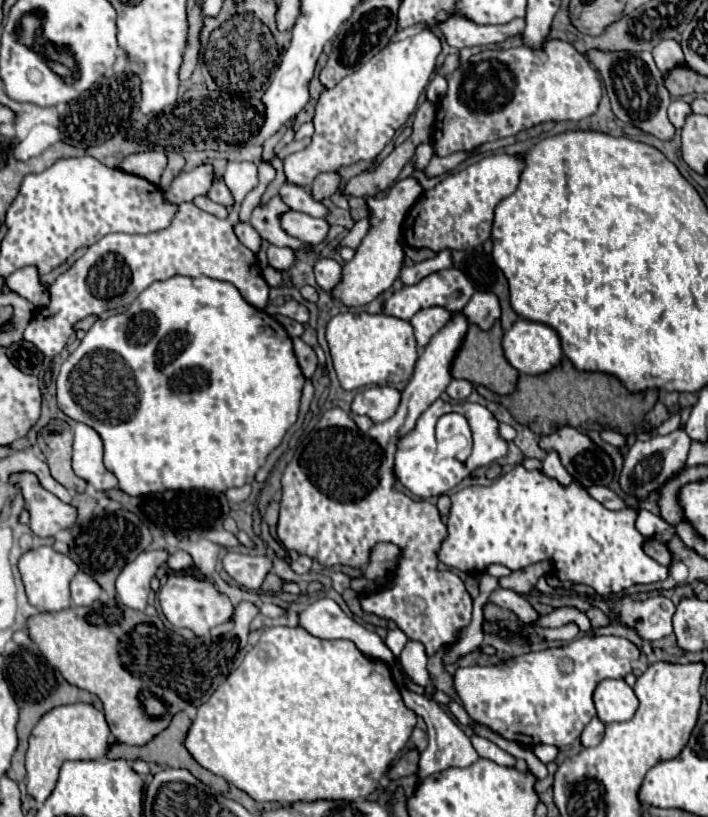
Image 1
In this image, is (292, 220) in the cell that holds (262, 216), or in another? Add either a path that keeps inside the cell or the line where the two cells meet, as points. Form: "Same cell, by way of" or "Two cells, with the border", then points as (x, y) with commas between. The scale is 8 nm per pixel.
Two cells, with the border (290, 210), (279, 217), (281, 227), (291, 237), (296, 237), (299, 241), (311, 245)

